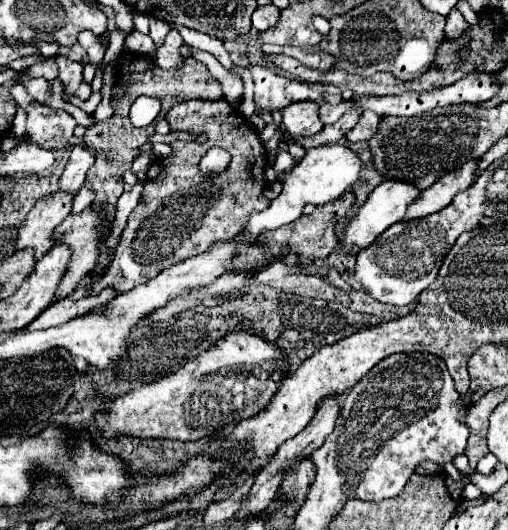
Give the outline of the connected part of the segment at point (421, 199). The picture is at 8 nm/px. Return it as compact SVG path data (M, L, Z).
M478 159L474 163L464 163L462 167L458 167L458 171L454 171L450 175L444 175L434 185L424 189L418 195L418 199L414 199L410 203L410 207L408 207L406 215L404 215L404 221L428 217L432 213L438 213L446 205L450 205L450 201L454 199L454 195L458 191L464 191L466 187L472 185L476 165L478 165Z

